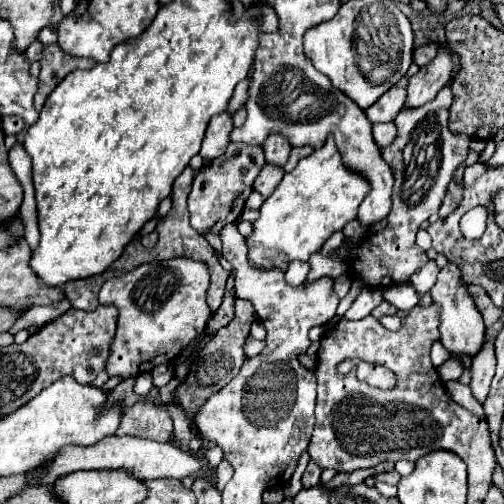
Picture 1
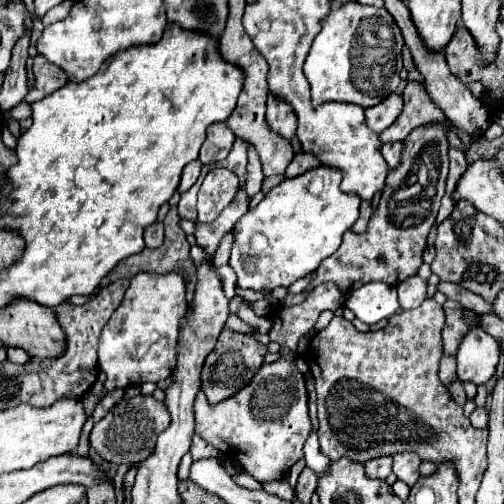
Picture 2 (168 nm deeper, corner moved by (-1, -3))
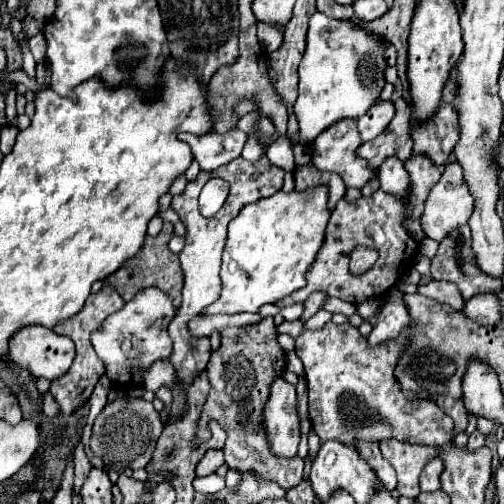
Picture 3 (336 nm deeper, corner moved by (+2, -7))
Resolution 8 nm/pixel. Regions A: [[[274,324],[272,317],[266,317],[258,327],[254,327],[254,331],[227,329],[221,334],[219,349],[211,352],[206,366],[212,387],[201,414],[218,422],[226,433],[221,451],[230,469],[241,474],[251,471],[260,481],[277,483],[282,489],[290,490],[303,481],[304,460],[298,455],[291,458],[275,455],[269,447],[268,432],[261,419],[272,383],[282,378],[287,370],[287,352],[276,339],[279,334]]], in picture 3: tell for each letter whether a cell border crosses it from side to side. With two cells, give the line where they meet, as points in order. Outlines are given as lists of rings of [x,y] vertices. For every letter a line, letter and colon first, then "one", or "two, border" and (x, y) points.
A: one

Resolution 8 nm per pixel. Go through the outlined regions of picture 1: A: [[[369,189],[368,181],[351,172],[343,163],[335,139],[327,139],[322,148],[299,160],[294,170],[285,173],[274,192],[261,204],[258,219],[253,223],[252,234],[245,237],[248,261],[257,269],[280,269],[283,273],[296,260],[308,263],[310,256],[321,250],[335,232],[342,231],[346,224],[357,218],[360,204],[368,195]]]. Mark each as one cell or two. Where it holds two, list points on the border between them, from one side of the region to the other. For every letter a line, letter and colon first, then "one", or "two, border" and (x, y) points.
A: one

